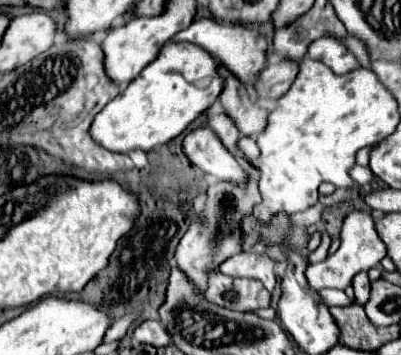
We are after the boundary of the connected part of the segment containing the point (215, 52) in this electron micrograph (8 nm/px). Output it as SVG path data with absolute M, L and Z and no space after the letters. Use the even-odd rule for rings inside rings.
M202 17L198 21L194 21L188 29L174 35L172 41L190 41L190 43L204 47L212 57L216 57L220 63L224 63L228 67L228 71L242 85L246 85L250 89L254 89L262 69L266 69L266 49L268 49L266 35L262 35L256 29L246 27L242 23L224 23L224 21Z

